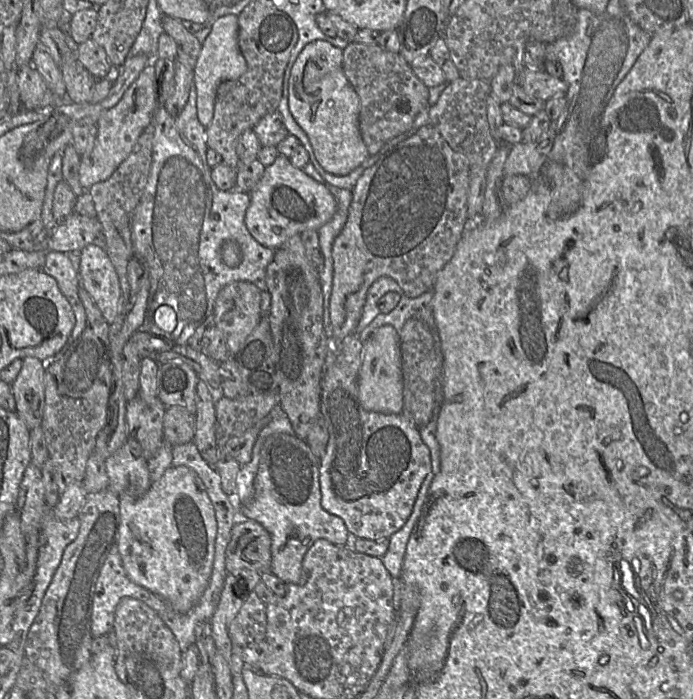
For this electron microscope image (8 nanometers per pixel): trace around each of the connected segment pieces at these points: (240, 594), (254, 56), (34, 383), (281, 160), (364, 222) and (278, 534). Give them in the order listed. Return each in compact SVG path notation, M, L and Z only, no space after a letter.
M242 569L228 573L215 612L209 620L216 649L226 660L232 678L242 674L245 663L241 658L242 648L234 647L229 637L228 627L260 582L261 574L253 570Z
M250 2L237 18L238 43L247 70L241 77L218 86L213 119L206 127L208 148L218 153L222 163L233 169L237 169L239 164L236 153L239 136L246 130L252 130L265 115L277 111L283 94L285 70L299 37L297 26L288 14L260 2Z
M25 357L18 376L10 384L16 402L16 413L29 430L41 427L45 405L45 365L45 362L37 358Z
M281 154L265 168L249 197L245 225L259 244L272 250L282 247L292 236L306 230L318 231L333 218L337 210L336 200L328 188L294 167L289 158Z
M429 124L429 125L421 126L418 129L411 129L411 131L409 131L408 133L404 133L404 134L399 135L398 137L390 140L377 154L376 161L370 167L365 169L365 171L359 177L354 188L351 190L352 200L351 200L351 204L348 209L346 223L345 223L343 229L341 230L341 232L339 233L339 235L335 238L333 245L332 245L333 281L332 281L332 291L331 291L331 296L330 296L330 301L329 301L329 314L330 314L330 320L331 320L331 337L329 338L329 336L327 335L326 332L325 332L325 335L331 341L332 347L336 347L336 351L338 353L339 353L339 343L341 343L342 340L345 337L347 337L348 335L352 335L355 333L356 327L357 327L359 320L361 318L361 315L362 315L362 310L363 310L363 306L365 303L368 289L375 280L377 280L378 278L380 278L382 276L388 276L388 277L392 278L400 286L400 288L403 292L403 295L408 296L410 298L415 298L417 296L421 296L422 294L433 289L433 286L436 281L436 277L437 277L438 273L451 260L451 258L455 254L457 245L462 238L464 230L466 230L466 222L468 221L468 218L467 218L467 197L468 197L468 189L469 189L469 170L470 170L470 165L469 165L467 159L463 155L453 151L452 148L448 145L448 143L440 135L440 133L435 128L433 128L432 125Z
M276 433L276 434L273 434L265 439L263 446L262 446L262 449L261 449L261 453L260 453L258 470L257 470L257 473L256 473L256 476L254 479L254 495L248 503L243 503L240 506L239 514L241 517L258 522L270 534L270 536L271 536L271 566L270 566L269 571L273 575L277 576L279 579L284 581L286 584L303 585L306 583L307 575L303 571L302 561L303 561L303 558L304 558L306 552L313 545L313 543L316 542L317 540L325 539L336 546L348 547L351 545L352 540L362 539L362 538L353 537L349 533L344 521L341 518L328 513L321 506L321 490L320 490L320 483L319 483L319 459L313 453L313 451L310 449L310 447L306 444L306 442L304 440L300 439L296 435L288 435L285 433Z

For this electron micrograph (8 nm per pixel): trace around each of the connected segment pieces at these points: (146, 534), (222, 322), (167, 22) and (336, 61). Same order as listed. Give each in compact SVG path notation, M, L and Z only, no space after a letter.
M172 466L140 498L118 496L120 524L117 547L128 578L162 598L178 613L191 611L208 586L214 561L217 522L206 489L194 471L185 466Z
M247 281L221 289L213 309L213 324L222 332L230 355L236 354L261 320L262 291Z
M163 14L161 22L164 32L176 42L177 60L193 71L201 52L201 43L179 20Z
M324 40L308 43L297 57L288 78L288 107L307 135L321 168L345 176L368 158L359 130L360 101L342 67L343 50Z

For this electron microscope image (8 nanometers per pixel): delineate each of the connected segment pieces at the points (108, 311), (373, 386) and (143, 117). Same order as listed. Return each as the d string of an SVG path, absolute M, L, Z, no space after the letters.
M90 244L80 252L79 286L93 299L110 325L122 312L122 296L115 268L104 249Z
M392 325L377 328L363 342L362 363L357 377L358 399L366 411L402 414L403 376L400 338Z
M149 63L125 91L121 100L99 117L94 147L89 155L82 156L80 160L79 178L84 190L107 180L129 156L139 136L154 121L158 106L160 105L156 94L155 68L153 63Z

